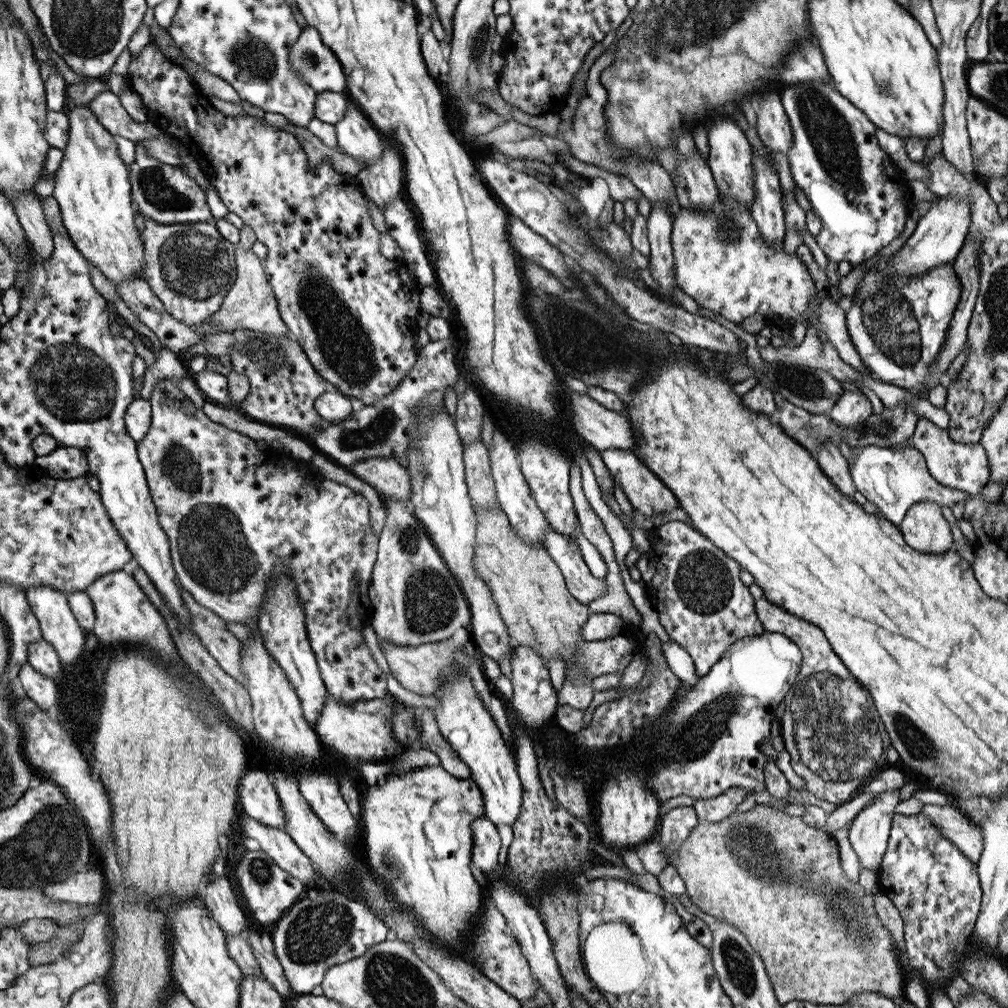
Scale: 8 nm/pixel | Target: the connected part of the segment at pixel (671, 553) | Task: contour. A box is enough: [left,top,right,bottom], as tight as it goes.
[647,520,765,677]

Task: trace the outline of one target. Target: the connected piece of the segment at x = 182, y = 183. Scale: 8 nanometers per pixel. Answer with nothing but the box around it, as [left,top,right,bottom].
[132,141,214,224]

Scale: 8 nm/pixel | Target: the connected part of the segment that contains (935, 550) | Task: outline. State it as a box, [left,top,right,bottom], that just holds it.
[898,502,953,554]

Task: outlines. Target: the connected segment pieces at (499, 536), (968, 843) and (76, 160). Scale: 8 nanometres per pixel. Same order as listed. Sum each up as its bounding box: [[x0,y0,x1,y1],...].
[[474,508,590,674],[922,803,984,874],[52,106,146,285]]

